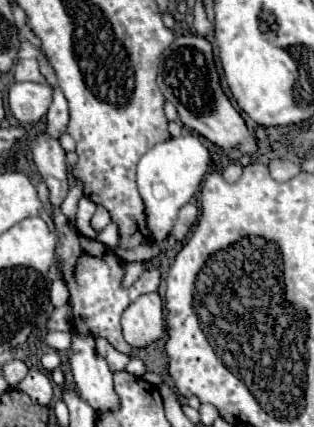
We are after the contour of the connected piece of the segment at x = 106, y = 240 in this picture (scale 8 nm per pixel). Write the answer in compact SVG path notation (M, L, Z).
M115 224L107 226L105 230L101 230L95 240L105 244L105 246L117 246L117 228L115 228Z

